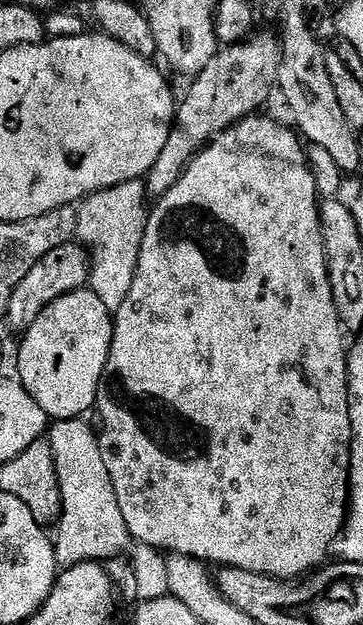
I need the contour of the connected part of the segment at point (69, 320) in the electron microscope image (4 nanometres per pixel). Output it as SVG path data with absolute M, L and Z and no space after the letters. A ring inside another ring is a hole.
M83 287L52 302L46 310L21 334L22 346L18 349L17 380L40 403L47 418L55 422L81 418L95 408L98 400L98 384L108 363L110 344L114 334L112 311L100 303L93 289Z

